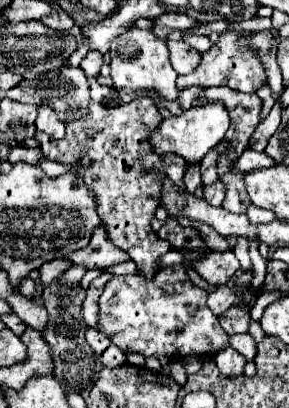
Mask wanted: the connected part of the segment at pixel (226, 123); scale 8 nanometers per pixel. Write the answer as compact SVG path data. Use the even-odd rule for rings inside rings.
M212 101L200 107L192 107L180 116L165 118L160 127L150 137L154 151L158 153L176 153L182 155L188 163L200 163L200 159L218 143L222 143L230 127L230 117L226 107L220 101Z

